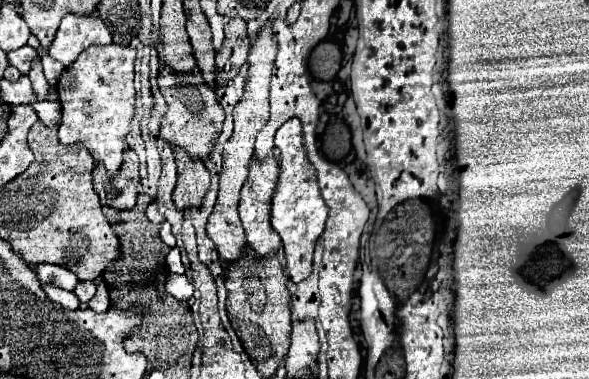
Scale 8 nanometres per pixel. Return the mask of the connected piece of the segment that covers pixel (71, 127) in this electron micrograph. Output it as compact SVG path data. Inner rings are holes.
M91 46L63 70L57 84L63 106L63 122L59 126L61 144L81 144L97 162L105 164L109 174L117 174L121 166L121 156L127 148L125 136L135 112L133 64L135 50L129 46Z

